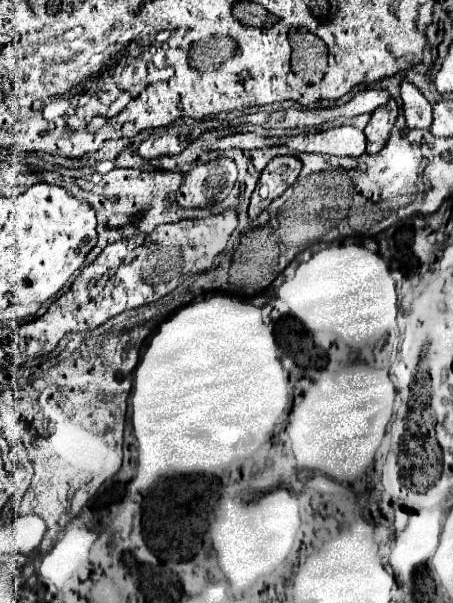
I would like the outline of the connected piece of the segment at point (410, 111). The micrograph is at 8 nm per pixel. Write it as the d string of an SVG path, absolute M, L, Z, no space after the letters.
M408 81L402 83L402 109L408 125L418 129L430 129L432 125L432 103L420 93L420 89Z

